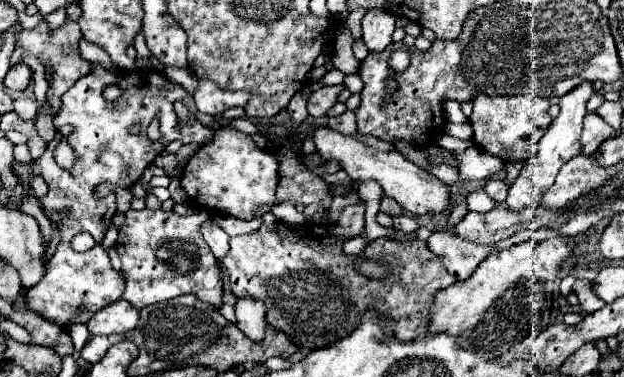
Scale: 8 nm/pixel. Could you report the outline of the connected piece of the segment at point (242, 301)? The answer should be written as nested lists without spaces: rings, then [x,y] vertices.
[[[237,298],[237,326],[251,340],[261,342],[265,336],[265,302],[259,298]]]

